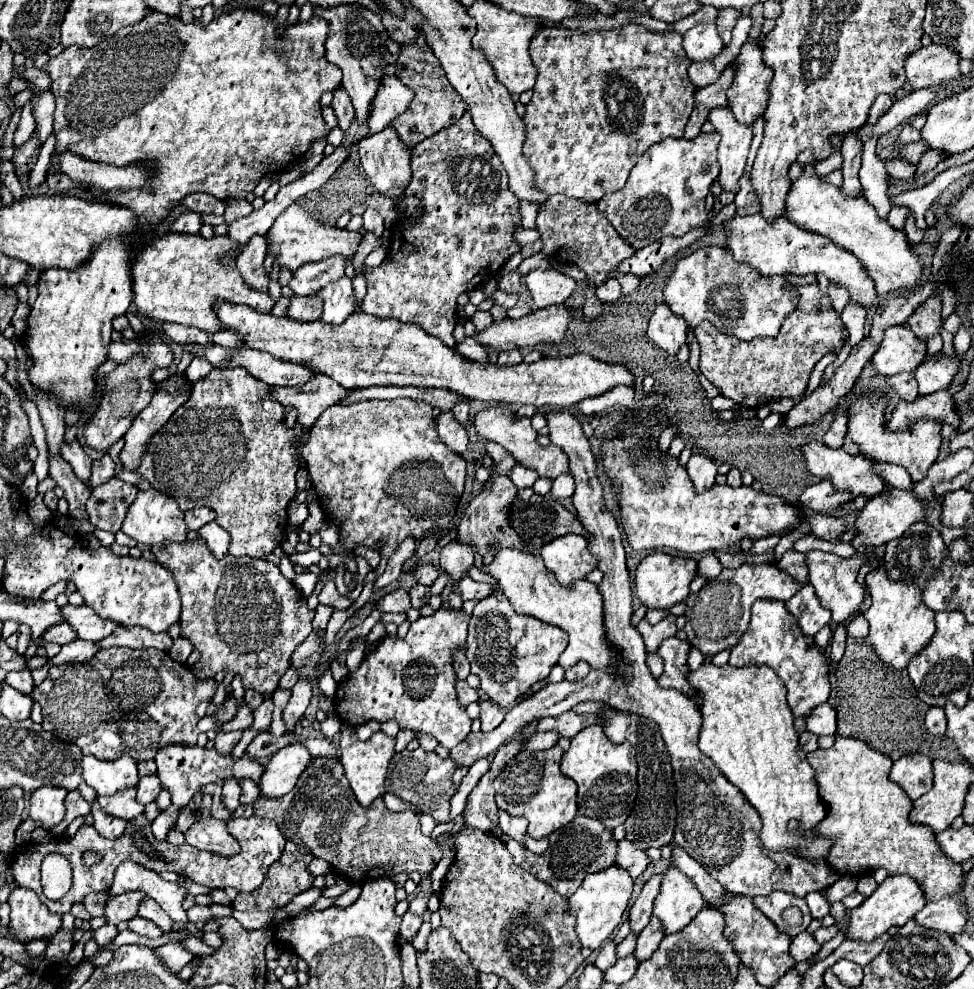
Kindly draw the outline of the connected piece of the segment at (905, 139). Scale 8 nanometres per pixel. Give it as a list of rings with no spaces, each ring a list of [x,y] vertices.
[[[907,124],[900,132],[896,144],[895,151],[900,150],[902,146],[908,146],[910,142],[918,142],[921,139],[920,131]]]

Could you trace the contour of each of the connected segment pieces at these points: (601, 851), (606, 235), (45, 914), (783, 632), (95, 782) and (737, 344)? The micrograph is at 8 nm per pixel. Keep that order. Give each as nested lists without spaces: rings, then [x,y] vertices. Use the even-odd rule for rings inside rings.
[[[576,816],[572,824],[560,828],[560,832],[552,832],[550,846],[542,854],[532,854],[530,850],[522,850],[522,846],[506,834],[502,836],[502,842],[506,844],[508,852],[512,854],[518,866],[528,870],[538,880],[548,882],[558,894],[566,898],[576,892],[576,888],[584,882],[586,874],[606,870],[608,866],[614,864],[616,858],[616,840],[612,836],[612,830],[608,830],[602,822],[592,820],[588,816]]]
[[[562,194],[550,196],[550,200],[544,202],[538,212],[536,224],[544,242],[542,253],[549,257],[558,253],[558,260],[580,267],[586,272],[588,280],[592,280],[596,286],[600,286],[608,278],[608,272],[616,270],[616,264],[620,260],[632,256],[634,252],[634,248],[618,236],[616,228],[612,228],[612,224],[608,224],[608,220],[600,216],[596,204],[566,198]]]
[[[16,886],[8,896],[8,904],[12,908],[10,928],[20,940],[30,942],[36,938],[50,938],[62,924],[62,916],[48,912],[38,894],[28,888]]]
[[[756,600],[756,604],[752,604],[752,618],[750,618],[748,630],[740,638],[740,642],[732,648],[730,666],[752,666],[752,664],[770,666],[778,674],[778,678],[784,682],[788,690],[788,706],[796,718],[794,720],[796,732],[802,734],[806,730],[804,716],[814,706],[826,702],[830,694],[828,674],[832,672],[832,668],[828,658],[820,654],[814,638],[804,636],[800,632],[796,618],[778,600]]]
[[[94,756],[82,758],[84,782],[90,784],[100,796],[122,792],[138,784],[138,762],[130,756],[118,760],[98,760]]]
[[[816,284],[798,288],[800,304],[792,312],[776,338],[756,338],[752,344],[716,332],[708,322],[702,322],[694,328],[694,334],[700,344],[700,372],[726,396],[732,398],[738,406],[760,408],[770,400],[792,398],[802,400],[808,378],[816,362],[830,350],[840,350],[842,342],[848,338],[848,332],[842,330],[842,322],[834,312],[830,298],[822,296]]]

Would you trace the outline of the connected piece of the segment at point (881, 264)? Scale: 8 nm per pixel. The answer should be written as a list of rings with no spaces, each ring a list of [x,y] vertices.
[[[806,164],[802,178],[792,182],[792,188],[786,198],[788,218],[810,232],[822,234],[830,238],[840,248],[852,252],[870,272],[876,282],[878,296],[886,296],[888,292],[907,292],[915,290],[918,279],[924,274],[922,256],[916,252],[912,244],[908,244],[906,234],[902,230],[892,228],[884,218],[876,214],[876,208],[864,200],[864,196],[850,198],[842,194],[838,186],[824,184],[814,174],[814,168]]]

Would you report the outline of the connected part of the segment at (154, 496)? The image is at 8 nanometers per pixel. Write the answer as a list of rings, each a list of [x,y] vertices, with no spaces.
[[[150,488],[146,492],[140,492],[136,496],[136,500],[132,502],[132,506],[128,508],[128,514],[122,524],[122,532],[128,534],[130,538],[134,538],[136,542],[144,542],[144,544],[152,546],[152,544],[162,544],[164,540],[180,542],[186,538],[188,528],[184,524],[184,512],[178,508],[176,500]]]

